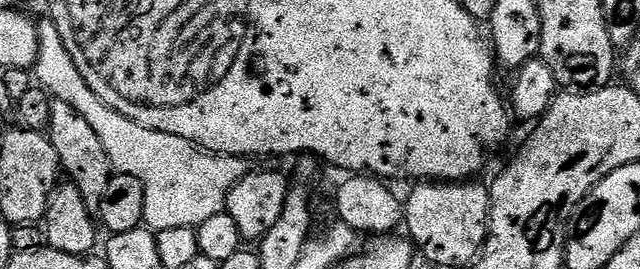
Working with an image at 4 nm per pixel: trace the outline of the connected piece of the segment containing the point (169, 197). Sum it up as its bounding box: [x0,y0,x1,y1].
[33,16,249,232]

